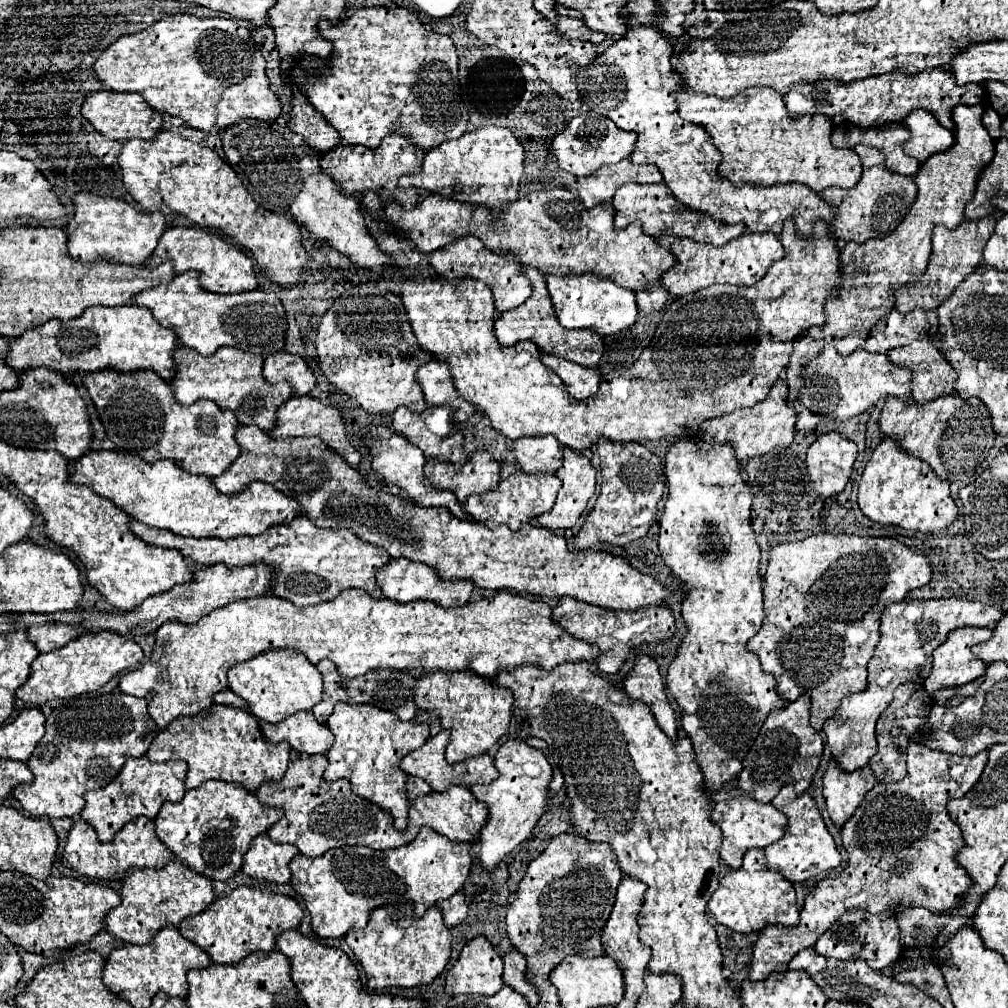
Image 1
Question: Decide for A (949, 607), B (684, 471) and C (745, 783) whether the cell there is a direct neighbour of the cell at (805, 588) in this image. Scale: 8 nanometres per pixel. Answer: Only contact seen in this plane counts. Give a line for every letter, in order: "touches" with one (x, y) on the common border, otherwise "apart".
A: touches (866, 664)
B: touches (759, 659)
C: touches (809, 710)

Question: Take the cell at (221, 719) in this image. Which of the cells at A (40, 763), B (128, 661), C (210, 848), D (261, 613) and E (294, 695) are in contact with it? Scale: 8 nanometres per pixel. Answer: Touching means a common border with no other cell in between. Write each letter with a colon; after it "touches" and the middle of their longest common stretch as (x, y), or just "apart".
A: touches (151, 742)
B: apart
C: touches (223, 780)
D: touches (188, 716)
E: touches (253, 714)

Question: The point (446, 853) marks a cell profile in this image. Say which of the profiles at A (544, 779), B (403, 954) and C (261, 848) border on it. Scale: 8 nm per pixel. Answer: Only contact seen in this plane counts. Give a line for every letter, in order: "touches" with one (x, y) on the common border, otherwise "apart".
A: touches (471, 852)
B: touches (388, 904)
C: touches (289, 868)

